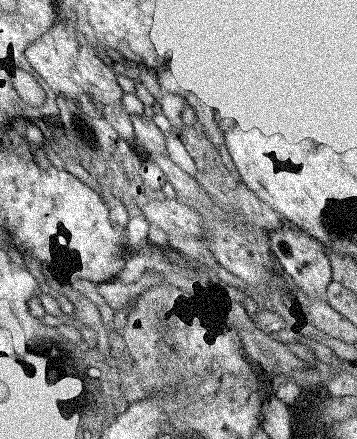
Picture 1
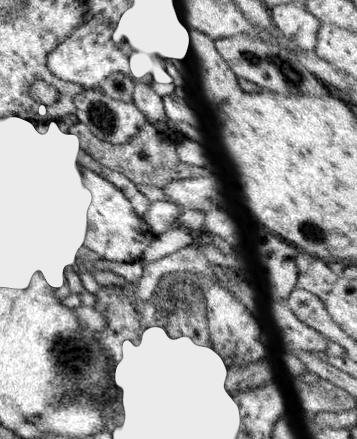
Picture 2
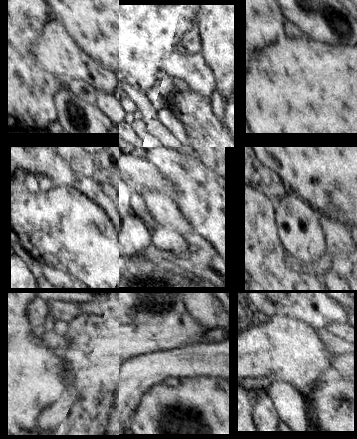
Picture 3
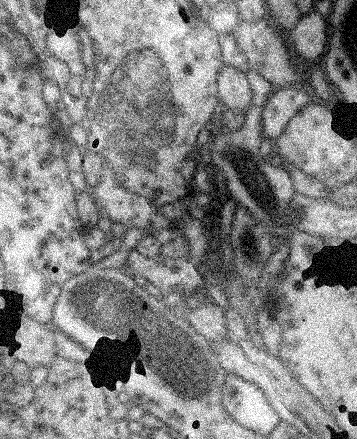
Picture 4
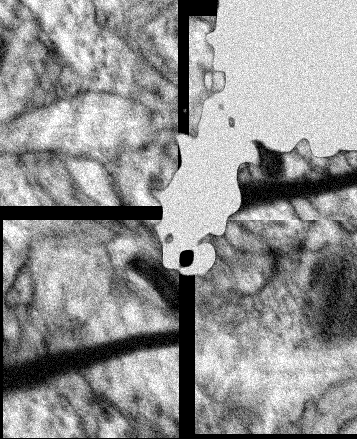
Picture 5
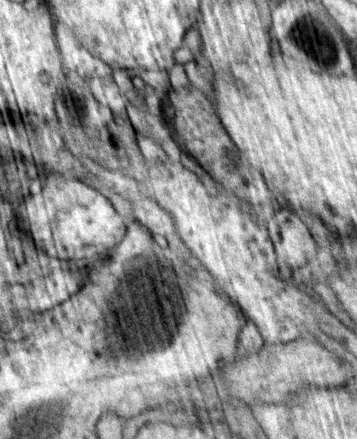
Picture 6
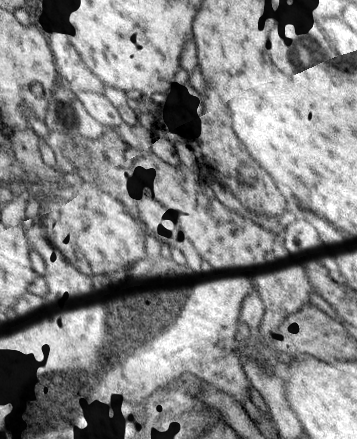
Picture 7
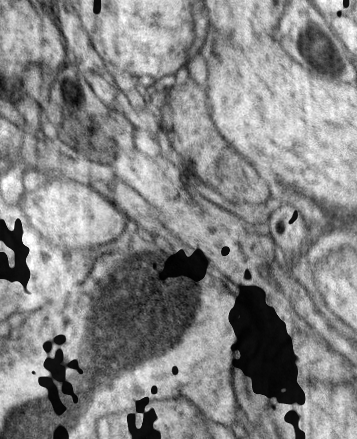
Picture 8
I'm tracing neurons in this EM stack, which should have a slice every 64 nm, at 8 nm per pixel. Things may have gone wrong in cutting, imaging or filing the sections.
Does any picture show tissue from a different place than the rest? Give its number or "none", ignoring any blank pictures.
4

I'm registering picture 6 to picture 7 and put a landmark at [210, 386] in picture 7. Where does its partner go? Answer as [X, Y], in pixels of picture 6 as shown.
[210, 416]

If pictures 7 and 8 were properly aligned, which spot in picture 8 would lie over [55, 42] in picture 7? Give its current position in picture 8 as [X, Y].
[64, 23]

